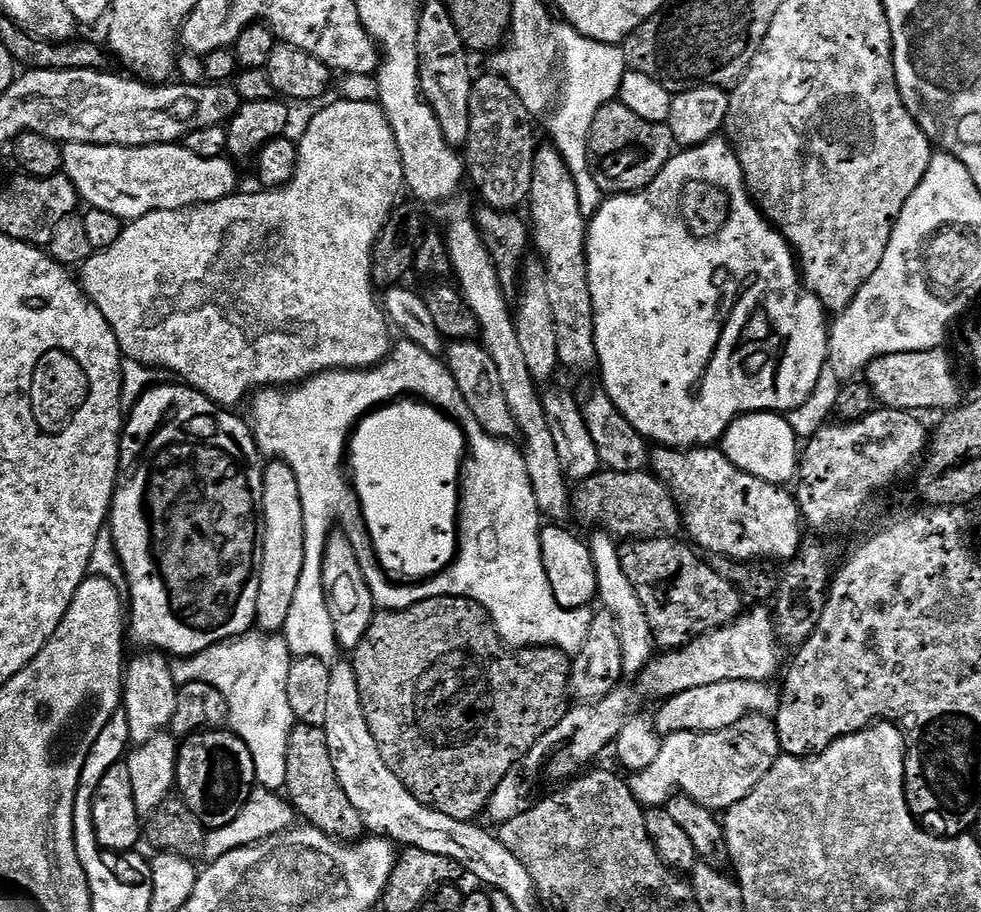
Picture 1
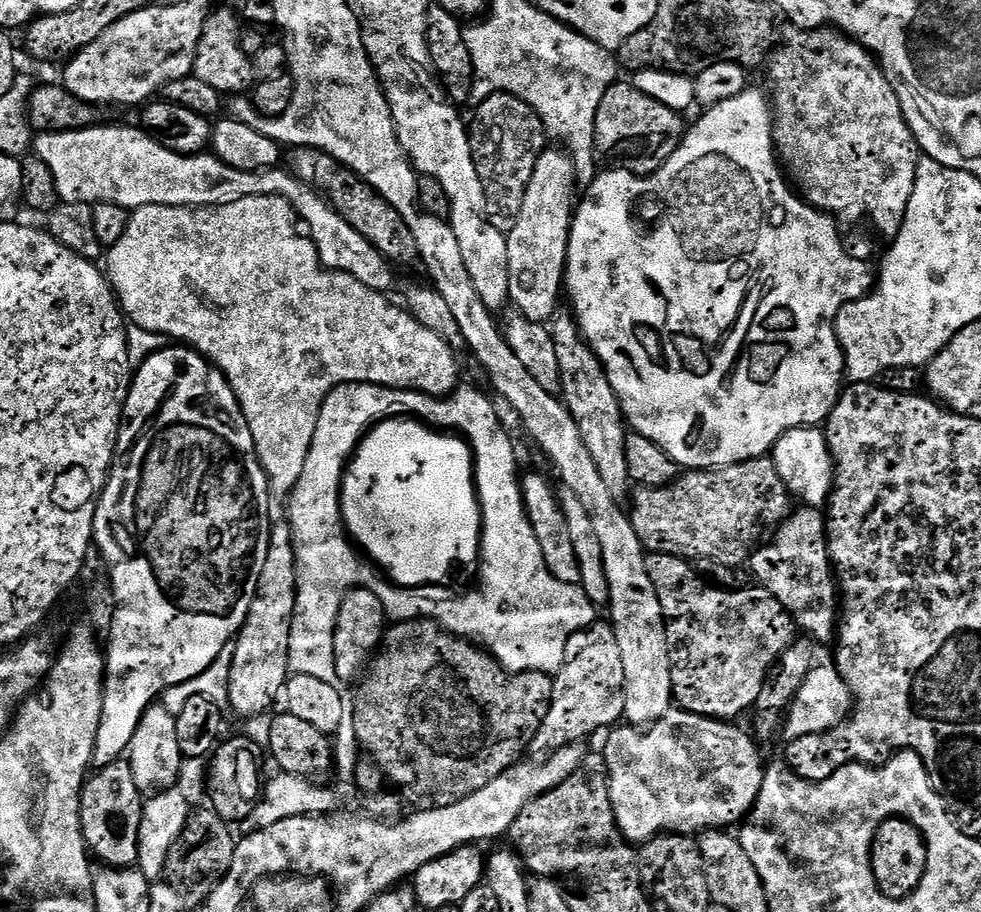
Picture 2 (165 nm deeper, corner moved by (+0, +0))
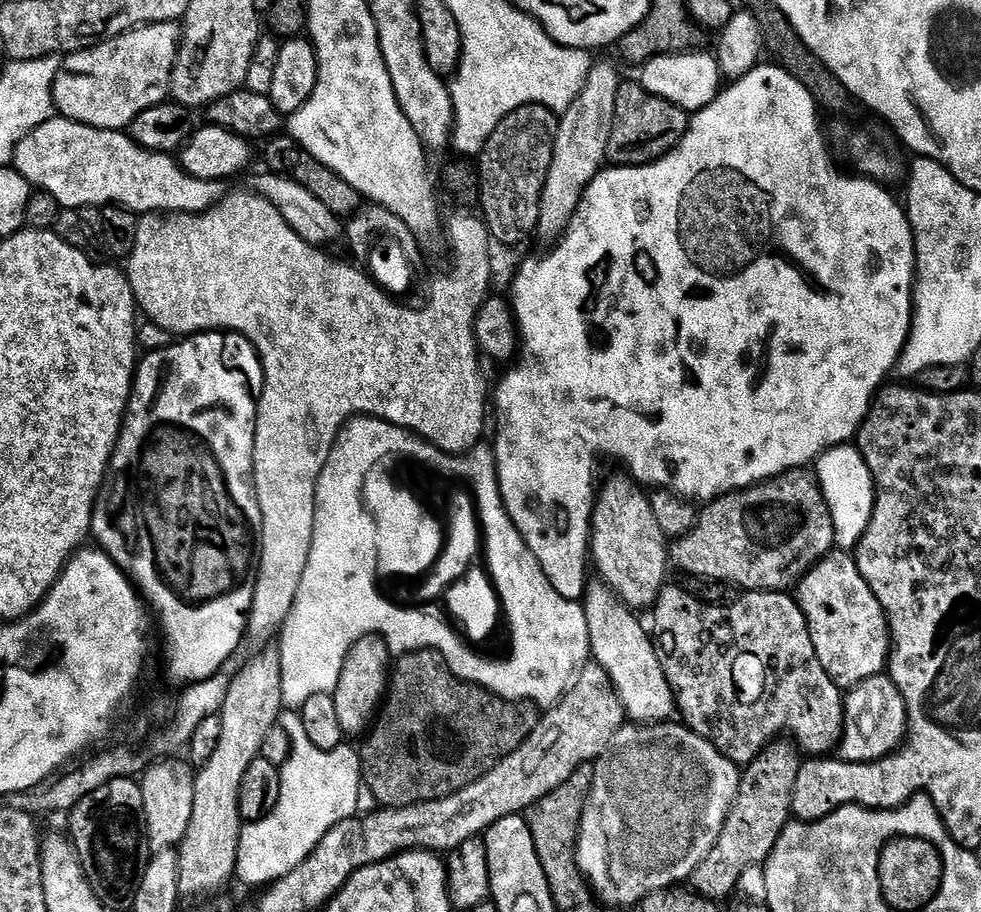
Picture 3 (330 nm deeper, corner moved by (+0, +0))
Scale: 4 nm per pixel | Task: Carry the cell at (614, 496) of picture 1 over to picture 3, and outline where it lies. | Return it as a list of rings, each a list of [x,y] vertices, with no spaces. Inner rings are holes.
[[[797,470],[705,503],[696,525],[671,545],[670,560],[692,576],[733,584],[744,592],[782,592],[795,589],[800,577],[833,551],[835,542],[818,480],[811,471]]]

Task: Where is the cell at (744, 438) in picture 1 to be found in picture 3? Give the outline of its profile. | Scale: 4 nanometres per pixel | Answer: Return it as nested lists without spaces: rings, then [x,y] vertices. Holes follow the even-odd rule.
[[[852,444],[829,448],[814,464],[814,475],[826,498],[834,526],[835,547],[853,551],[868,529],[875,504],[875,484],[864,456]]]

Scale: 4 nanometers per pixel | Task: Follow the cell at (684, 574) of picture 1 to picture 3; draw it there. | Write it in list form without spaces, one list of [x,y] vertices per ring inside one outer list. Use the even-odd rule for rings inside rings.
[[[666,586],[661,590],[659,598],[656,599],[650,615],[656,623],[656,632],[654,631],[654,643],[656,645],[656,657],[660,660],[660,666],[664,671],[666,682],[672,688],[675,696],[675,707],[682,717],[683,723],[692,731],[698,733],[703,740],[708,740],[720,752],[726,760],[731,760],[737,766],[747,766],[752,763],[754,758],[758,758],[763,749],[773,743],[781,734],[787,734],[795,740],[799,751],[804,754],[812,748],[812,728],[820,728],[820,748],[821,753],[828,752],[837,747],[840,743],[840,737],[844,735],[844,701],[842,699],[841,689],[836,687],[832,680],[829,680],[824,672],[817,671],[814,667],[816,655],[810,638],[808,629],[808,620],[802,614],[800,605],[787,591],[782,592],[744,592],[742,598],[733,602],[729,608],[719,608],[716,604],[699,604],[688,592],[683,592],[680,588]]]

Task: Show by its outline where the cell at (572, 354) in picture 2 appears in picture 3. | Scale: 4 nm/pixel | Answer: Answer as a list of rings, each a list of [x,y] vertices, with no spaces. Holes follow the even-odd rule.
[[[627,475],[612,476],[601,483],[592,505],[590,560],[605,588],[632,610],[651,609],[666,587],[664,571],[670,568],[666,537],[654,518],[651,499]]]

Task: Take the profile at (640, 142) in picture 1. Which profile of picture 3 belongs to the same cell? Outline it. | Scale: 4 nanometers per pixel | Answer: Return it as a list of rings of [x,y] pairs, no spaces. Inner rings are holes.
[[[621,83],[614,106],[612,133],[608,139],[607,159],[616,166],[639,166],[671,152],[688,128],[689,113],[657,96],[651,96],[639,83]]]

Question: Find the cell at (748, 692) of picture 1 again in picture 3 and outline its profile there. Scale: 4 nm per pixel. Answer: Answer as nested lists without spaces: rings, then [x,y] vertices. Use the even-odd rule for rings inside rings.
[[[865,675],[863,679],[856,689],[853,687],[843,697],[844,735],[840,737],[838,756],[849,764],[868,764],[872,760],[881,760],[883,756],[896,751],[906,739],[908,711],[891,675]]]

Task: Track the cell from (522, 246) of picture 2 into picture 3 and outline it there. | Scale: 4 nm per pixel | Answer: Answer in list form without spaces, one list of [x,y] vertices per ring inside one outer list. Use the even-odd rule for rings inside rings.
[[[593,63],[580,93],[559,117],[560,125],[554,128],[550,170],[546,174],[540,199],[539,235],[556,238],[563,233],[584,196],[584,189],[605,167],[608,139],[614,122],[614,106],[621,83],[622,77],[616,73],[614,65]]]

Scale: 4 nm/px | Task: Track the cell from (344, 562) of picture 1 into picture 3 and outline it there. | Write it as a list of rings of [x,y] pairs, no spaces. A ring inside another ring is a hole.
[[[363,636],[351,647],[347,658],[340,664],[340,672],[334,681],[331,697],[343,735],[358,734],[369,727],[387,693],[387,681],[390,676],[388,659],[390,653],[383,637]]]

